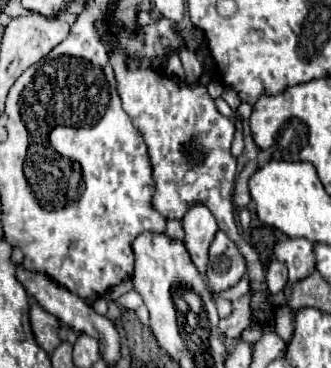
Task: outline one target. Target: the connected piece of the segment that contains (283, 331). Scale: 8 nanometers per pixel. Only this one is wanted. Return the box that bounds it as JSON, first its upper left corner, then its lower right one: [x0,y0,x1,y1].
[276,304,294,342]

